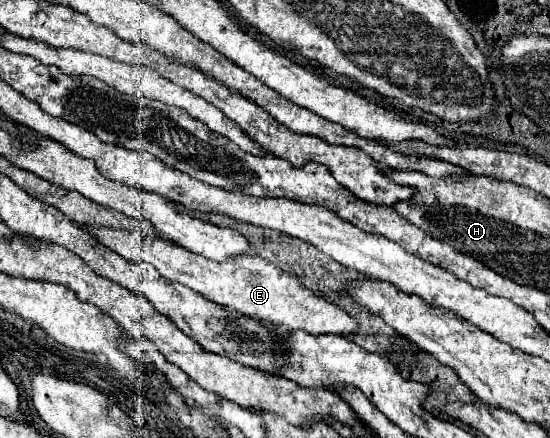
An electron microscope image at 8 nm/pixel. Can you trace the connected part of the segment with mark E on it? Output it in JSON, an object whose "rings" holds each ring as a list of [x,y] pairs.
{"rings":[[[87,227],[87,229],[89,233],[97,235],[97,239],[105,247],[113,249],[121,257],[129,261],[151,263],[167,281],[181,283],[201,293],[205,299],[235,309],[243,315],[285,327],[289,331],[303,329],[309,331],[311,335],[323,335],[323,333],[353,335],[353,331],[357,329],[357,321],[347,311],[343,311],[335,303],[329,303],[325,297],[313,295],[313,291],[309,291],[295,275],[281,271],[277,265],[261,257],[237,257],[229,263],[217,263],[177,247],[177,243],[169,239],[147,237],[141,231],[121,231],[107,227]]]}

